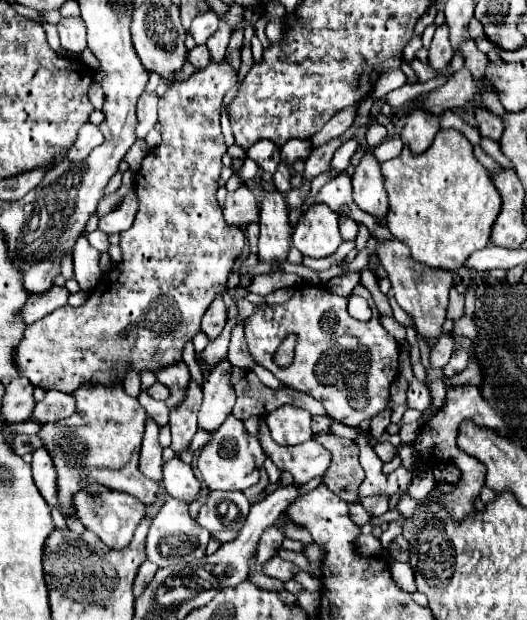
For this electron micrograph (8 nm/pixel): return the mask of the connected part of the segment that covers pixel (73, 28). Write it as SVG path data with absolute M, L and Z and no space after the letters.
M80 17L62 19L58 23L58 33L62 41L62 49L68 49L72 53L82 53L86 49L86 25Z

